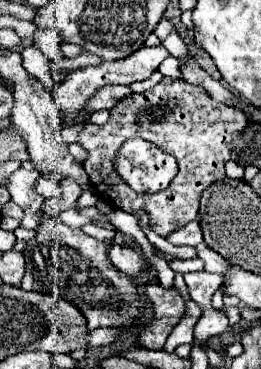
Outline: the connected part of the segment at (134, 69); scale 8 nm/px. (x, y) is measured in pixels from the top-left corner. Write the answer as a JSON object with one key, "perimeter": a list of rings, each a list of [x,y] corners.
{"perimeter":[[[162,45],[158,47],[140,47],[140,51],[128,55],[126,59],[116,59],[116,61],[100,61],[98,65],[92,65],[92,67],[80,67],[76,71],[72,71],[68,75],[68,79],[58,85],[54,89],[54,103],[58,105],[60,109],[60,115],[66,119],[66,117],[72,117],[74,111],[78,111],[100,87],[108,85],[108,83],[114,83],[114,85],[128,85],[132,81],[140,81],[140,79],[148,79],[152,71],[158,69],[158,65],[168,57],[168,51],[164,51]]]}

